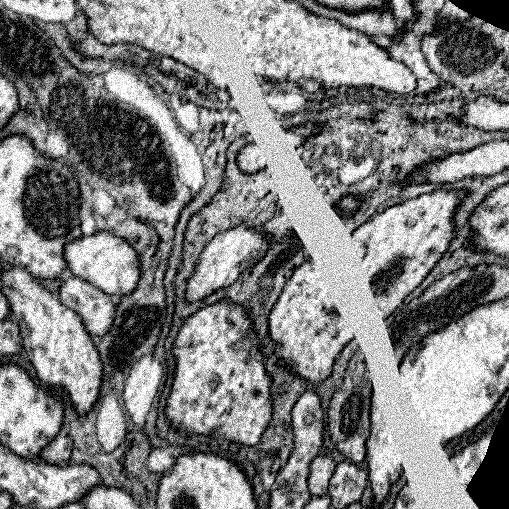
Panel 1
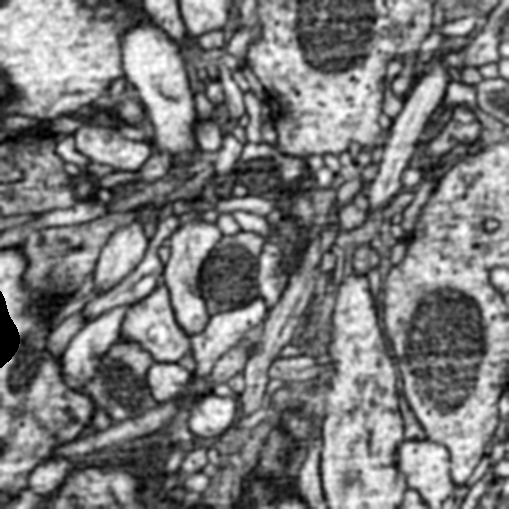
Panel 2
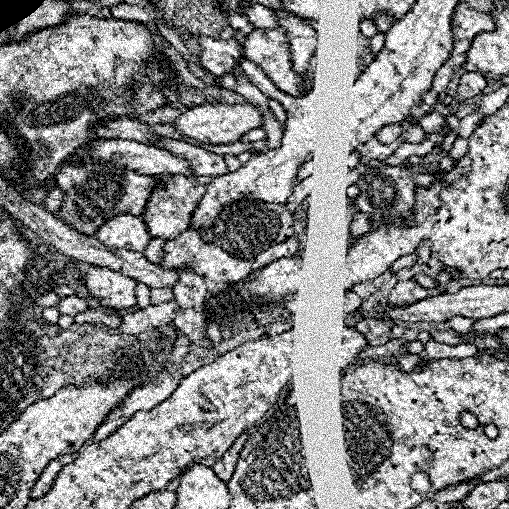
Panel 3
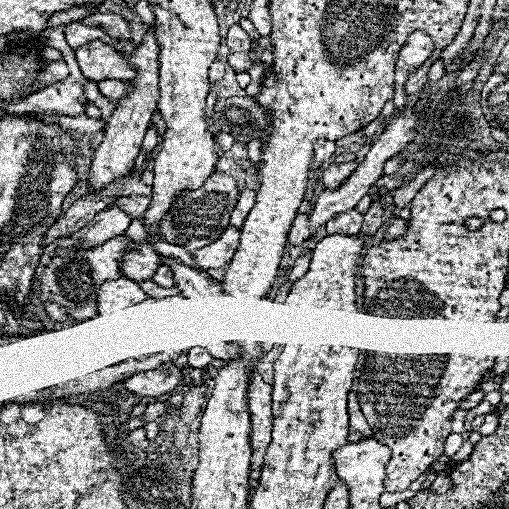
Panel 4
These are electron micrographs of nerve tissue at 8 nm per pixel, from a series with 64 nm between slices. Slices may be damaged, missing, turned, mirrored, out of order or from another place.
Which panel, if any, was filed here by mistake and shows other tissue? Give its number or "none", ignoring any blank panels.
1

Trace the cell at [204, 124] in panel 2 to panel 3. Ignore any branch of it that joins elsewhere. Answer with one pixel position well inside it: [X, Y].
[391, 133]

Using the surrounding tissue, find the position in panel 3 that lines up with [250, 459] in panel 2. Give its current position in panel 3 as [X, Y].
[97, 351]

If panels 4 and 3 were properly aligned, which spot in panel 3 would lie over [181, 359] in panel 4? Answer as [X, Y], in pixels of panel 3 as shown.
[147, 286]

